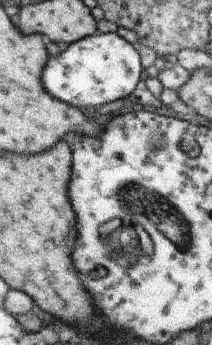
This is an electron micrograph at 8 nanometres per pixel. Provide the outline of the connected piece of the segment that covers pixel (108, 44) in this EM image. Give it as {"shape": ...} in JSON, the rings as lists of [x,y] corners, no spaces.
{"shape":[[[101,32],[66,46],[60,55],[52,57],[46,68],[47,72],[43,72],[43,80],[47,84],[47,90],[55,98],[80,109],[99,108],[126,99],[139,88],[146,72],[137,46],[135,48],[135,45],[125,40],[121,34]]]}

